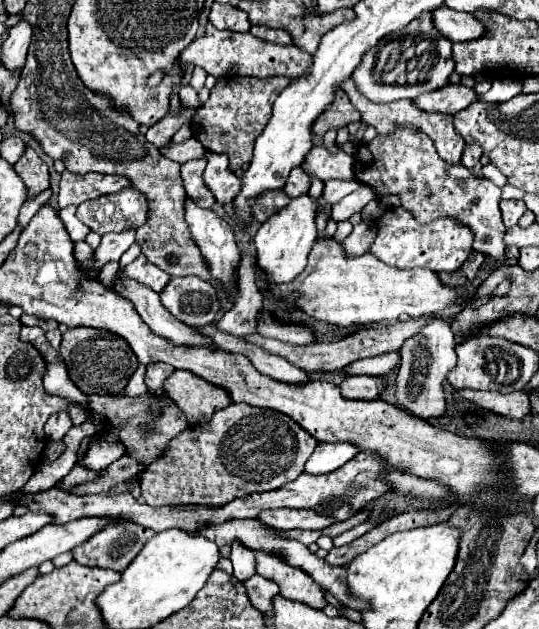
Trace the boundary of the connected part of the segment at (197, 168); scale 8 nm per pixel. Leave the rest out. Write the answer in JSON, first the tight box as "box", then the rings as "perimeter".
{"box":[181,158,215,208],"perimeter":[[[205,158],[189,160],[181,166],[181,180],[187,196],[193,198],[193,202],[199,208],[213,208],[215,198],[213,194],[209,194],[209,188],[205,188],[203,184],[203,170],[205,170]]]}

